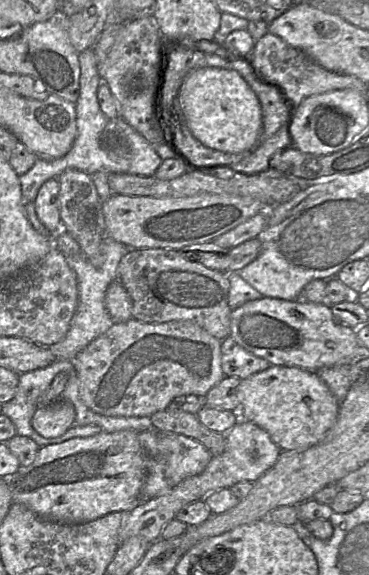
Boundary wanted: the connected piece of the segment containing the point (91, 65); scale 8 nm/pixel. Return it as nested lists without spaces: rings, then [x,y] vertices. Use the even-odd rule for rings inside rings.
[[[93,48],[79,53],[79,63],[81,76],[79,97],[75,103],[77,123],[75,141],[71,150],[62,158],[53,161],[37,158],[29,171],[19,175],[22,197],[25,203],[34,202],[40,187],[47,180],[57,179],[67,169],[80,170],[90,176],[97,172],[104,172],[107,174],[134,174],[152,177],[163,162],[156,151],[156,147],[120,116],[115,120],[110,120],[119,130],[117,140],[113,140],[113,145],[106,149],[101,146],[101,134],[108,124],[108,118],[102,112],[97,99],[98,87],[102,83],[102,78],[99,74],[98,62]]]

